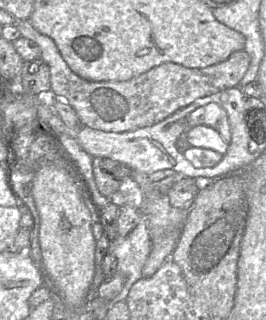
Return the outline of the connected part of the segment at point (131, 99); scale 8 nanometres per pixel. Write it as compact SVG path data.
M29 19L17 21L16 25L22 37L34 41L40 47L40 59L49 66L52 95L55 98L63 98L68 102L75 110L83 126L104 132L121 133L152 126L161 122L177 110L190 105L198 98L209 96L228 88L237 87L250 63L250 57L246 51L240 50L231 54L226 60L206 68L186 68L176 63L166 62L128 81L95 82L83 79L74 73L63 59L54 40L36 30L31 25Z

